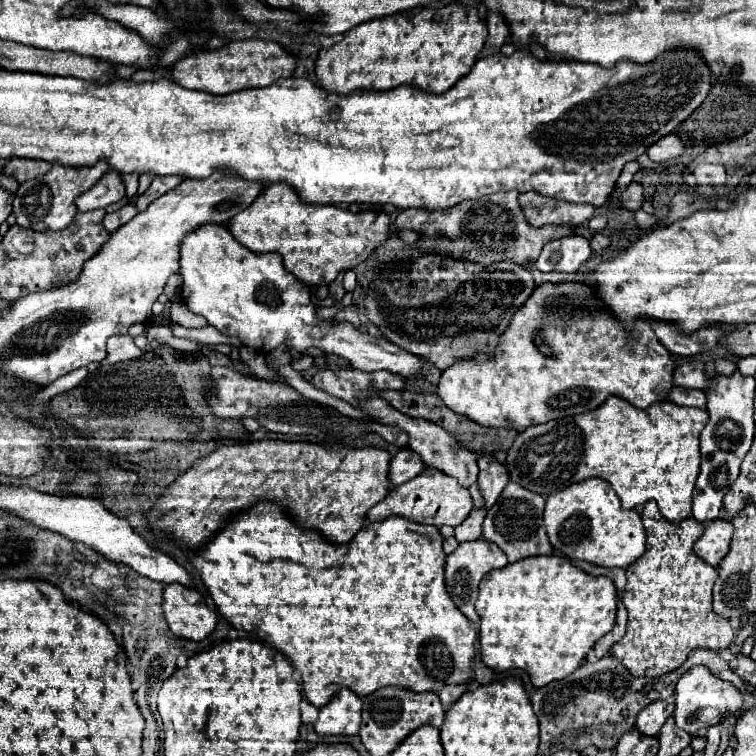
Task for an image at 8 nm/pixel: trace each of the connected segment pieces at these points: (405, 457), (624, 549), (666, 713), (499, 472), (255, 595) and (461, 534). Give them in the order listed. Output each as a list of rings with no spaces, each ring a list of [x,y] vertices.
[[[406,449],[396,453],[396,457],[390,461],[390,471],[388,471],[388,479],[392,483],[392,487],[406,483],[408,479],[416,477],[420,471],[424,469],[424,463],[420,461],[420,455]]]
[[[588,479],[546,499],[544,525],[554,551],[568,559],[588,561],[602,567],[628,567],[642,553],[646,531],[638,511],[620,509],[614,489],[604,479]]]
[[[654,701],[652,705],[646,705],[638,713],[638,731],[650,737],[656,737],[664,725],[664,721],[674,713],[674,703],[672,701]]]
[[[492,455],[480,457],[478,467],[480,467],[478,487],[480,487],[480,493],[486,501],[484,509],[490,509],[496,503],[496,499],[500,497],[500,493],[504,491],[506,483],[508,483],[508,471]]]
[[[260,503],[254,509],[250,509],[248,513],[240,513],[234,517],[234,521],[230,521],[230,525],[226,525],[222,531],[216,533],[216,537],[212,541],[208,541],[208,545],[202,547],[200,555],[194,555],[190,551],[186,551],[194,563],[194,567],[198,569],[200,577],[204,579],[204,585],[208,587],[220,615],[234,625],[236,629],[244,629],[244,631],[252,631],[256,633],[260,639],[268,641],[272,647],[276,647],[278,651],[286,653],[292,661],[292,665],[296,667],[300,679],[302,679],[302,689],[306,699],[314,705],[314,707],[324,707],[340,689],[348,687],[352,689],[358,697],[370,695],[382,687],[394,685],[394,687],[402,687],[402,689],[410,689],[410,691],[434,691],[438,693],[444,685],[462,685],[468,683],[470,679],[474,679],[474,655],[476,655],[476,629],[472,627],[472,623],[460,613],[460,609],[450,601],[450,595],[446,591],[444,585],[444,563],[446,563],[446,553],[442,551],[442,535],[436,527],[432,525],[420,525],[420,523],[412,523],[406,521],[404,517],[388,517],[380,523],[368,523],[364,525],[355,535],[348,545],[334,545],[328,543],[326,539],[320,537],[320,533],[316,531],[304,531],[300,529],[278,505],[272,503]]]
[[[484,509],[472,511],[464,523],[460,523],[458,527],[454,527],[454,537],[462,543],[462,541],[474,541],[482,537],[482,521],[486,517]]]

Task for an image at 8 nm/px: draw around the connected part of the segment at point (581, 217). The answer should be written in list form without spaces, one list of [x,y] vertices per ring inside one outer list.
[[[536,191],[520,193],[520,207],[524,211],[526,221],[532,227],[544,227],[544,225],[576,227],[588,221],[588,205],[550,199]]]

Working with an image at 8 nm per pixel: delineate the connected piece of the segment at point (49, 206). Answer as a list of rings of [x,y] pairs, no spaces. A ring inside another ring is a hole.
[[[100,161],[96,165],[90,167],[64,167],[64,165],[52,165],[52,169],[36,179],[28,179],[24,181],[24,185],[18,187],[14,203],[12,203],[12,213],[16,215],[16,223],[24,229],[32,229],[32,231],[60,231],[64,227],[70,225],[70,221],[74,219],[74,215],[78,213],[74,199],[88,191],[106,171],[108,171],[108,161]]]

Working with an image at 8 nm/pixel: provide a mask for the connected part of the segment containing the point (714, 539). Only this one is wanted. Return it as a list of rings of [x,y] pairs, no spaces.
[[[716,519],[708,523],[704,529],[704,535],[694,543],[694,553],[700,559],[704,559],[708,565],[718,567],[730,549],[732,533],[734,533],[734,527],[730,521]]]

